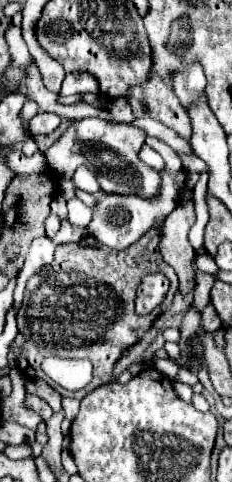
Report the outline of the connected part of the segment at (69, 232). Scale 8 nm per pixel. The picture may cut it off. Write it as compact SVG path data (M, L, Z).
M67 219L61 221L59 231L51 238L56 245L75 243L80 241L81 238L87 236L87 229L81 227L75 227L69 223Z

